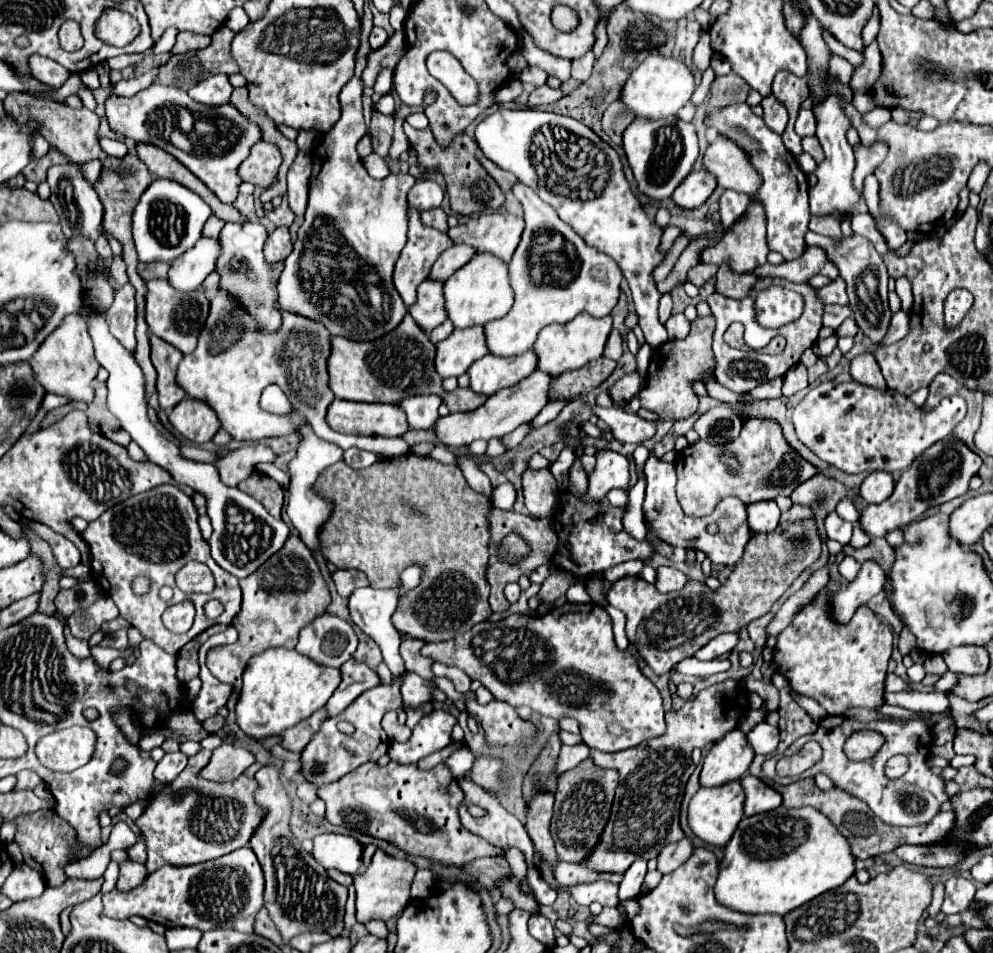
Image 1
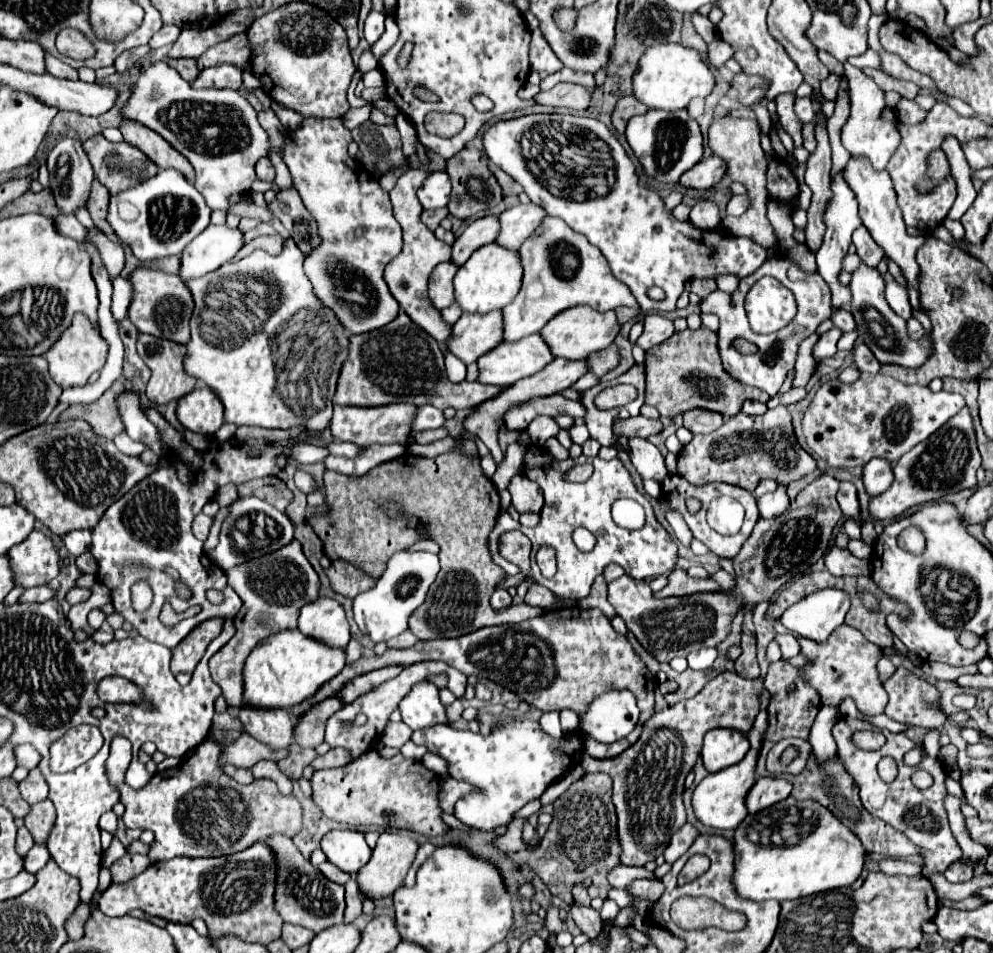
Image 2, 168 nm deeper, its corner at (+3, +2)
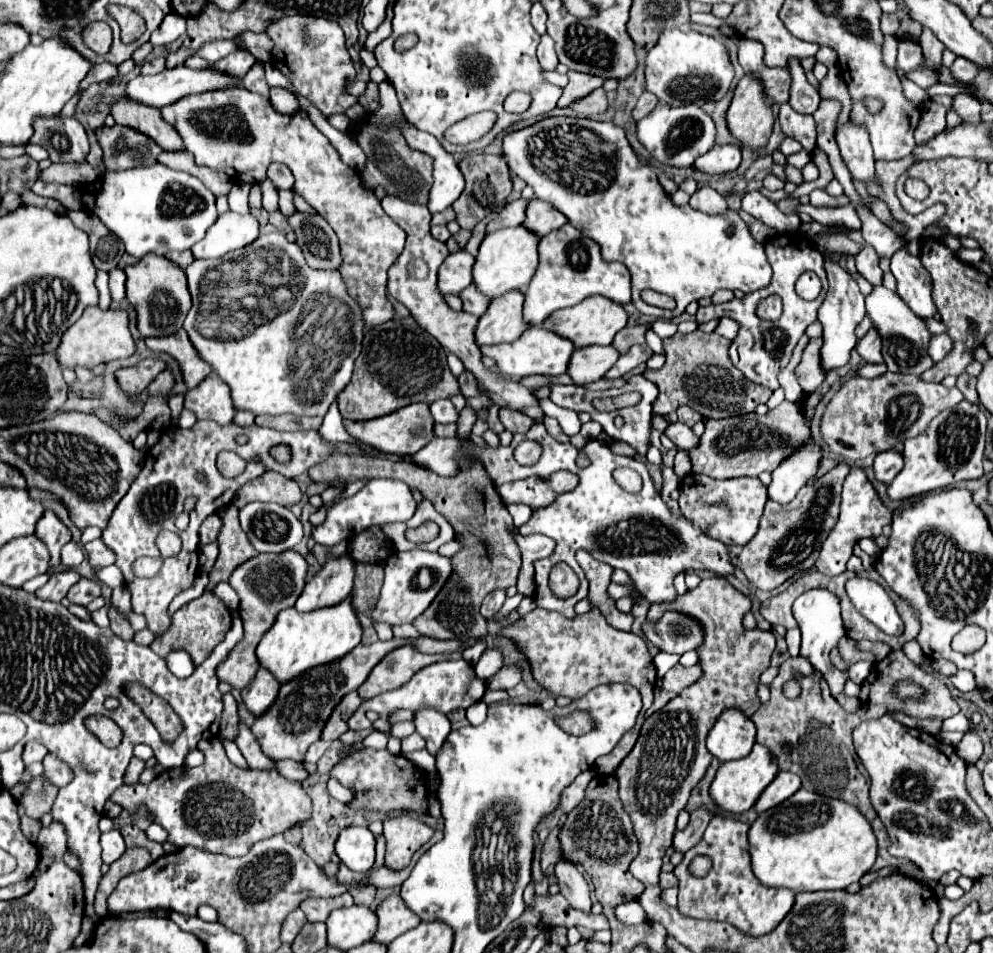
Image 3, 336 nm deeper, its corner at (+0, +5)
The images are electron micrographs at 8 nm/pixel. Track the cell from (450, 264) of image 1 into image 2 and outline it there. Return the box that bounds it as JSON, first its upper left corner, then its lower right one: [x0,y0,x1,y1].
[451,215,499,267]

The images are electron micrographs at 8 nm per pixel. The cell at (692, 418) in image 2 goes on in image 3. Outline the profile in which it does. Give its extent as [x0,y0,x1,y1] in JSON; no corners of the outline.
[676,406,702,426]

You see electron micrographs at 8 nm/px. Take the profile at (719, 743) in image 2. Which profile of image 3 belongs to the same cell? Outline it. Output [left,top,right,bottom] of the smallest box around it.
[706,710,756,760]

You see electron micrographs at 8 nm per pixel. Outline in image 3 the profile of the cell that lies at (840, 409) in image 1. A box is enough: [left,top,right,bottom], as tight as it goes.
[822,372,964,462]

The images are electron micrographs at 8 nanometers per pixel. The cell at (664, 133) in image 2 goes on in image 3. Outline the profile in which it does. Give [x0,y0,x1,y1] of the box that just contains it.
[638,104,716,168]

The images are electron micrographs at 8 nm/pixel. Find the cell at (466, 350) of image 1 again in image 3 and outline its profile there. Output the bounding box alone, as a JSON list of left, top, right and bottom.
[476,290,530,346]

